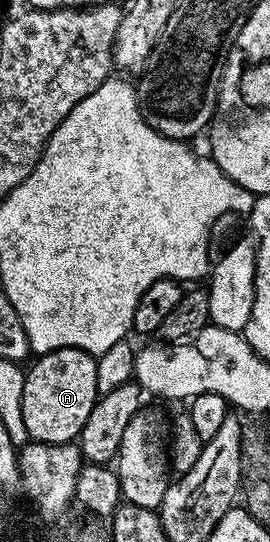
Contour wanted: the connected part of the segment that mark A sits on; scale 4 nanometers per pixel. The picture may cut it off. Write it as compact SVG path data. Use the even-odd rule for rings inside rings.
M56 348L52 352L41 354L36 363L25 372L22 387L22 421L32 441L47 445L71 444L80 436L100 394L97 391L96 357L81 348Z

